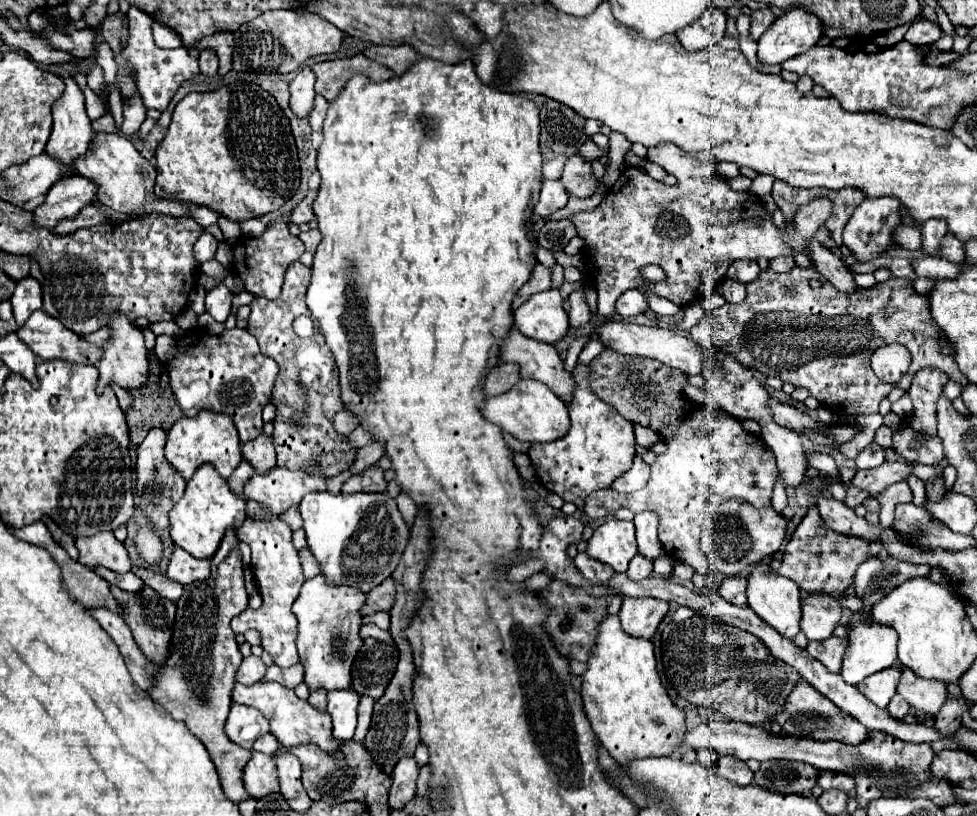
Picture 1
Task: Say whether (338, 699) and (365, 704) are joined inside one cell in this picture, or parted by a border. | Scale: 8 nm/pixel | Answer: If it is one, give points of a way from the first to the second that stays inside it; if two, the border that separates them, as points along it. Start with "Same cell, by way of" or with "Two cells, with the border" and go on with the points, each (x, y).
Two cells, with the border (351, 741), (351, 738), (353, 738), (353, 736), (355, 735), (355, 730), (357, 727), (357, 708), (359, 705), (360, 697)

